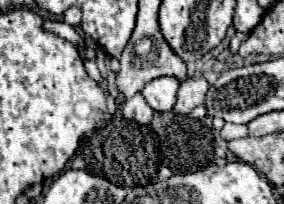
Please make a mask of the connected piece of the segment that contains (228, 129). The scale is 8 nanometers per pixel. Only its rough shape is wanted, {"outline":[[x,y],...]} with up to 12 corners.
{"outline":[[226,123],[220,131],[222,139],[238,139],[248,135],[246,125]]}

